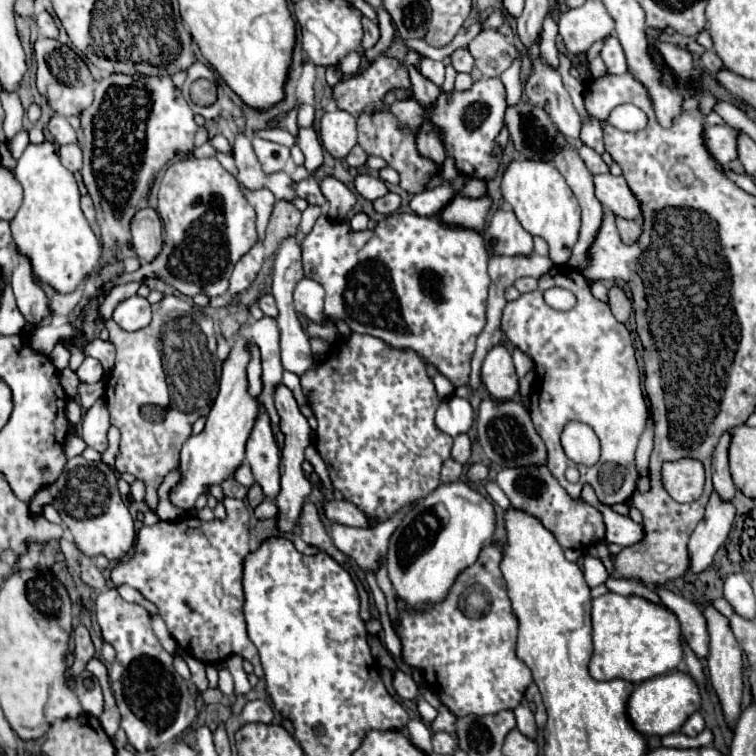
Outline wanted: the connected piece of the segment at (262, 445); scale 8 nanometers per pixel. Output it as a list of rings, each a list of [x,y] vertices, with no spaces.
[[[263,411],[247,441],[245,459],[251,465],[253,477],[261,485],[265,497],[273,501],[279,493],[279,447],[271,431],[269,417]]]

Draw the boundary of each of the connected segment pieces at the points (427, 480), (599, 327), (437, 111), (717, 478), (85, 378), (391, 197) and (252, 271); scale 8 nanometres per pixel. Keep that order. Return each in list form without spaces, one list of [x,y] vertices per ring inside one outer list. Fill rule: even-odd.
[[[351,333],[347,339],[339,337],[331,349],[327,351],[321,361],[317,361],[317,365],[313,365],[311,369],[307,369],[303,375],[301,375],[301,387],[303,387],[303,393],[307,397],[307,405],[311,407],[315,419],[317,419],[317,437],[313,441],[315,449],[319,451],[321,459],[325,461],[327,465],[327,471],[329,471],[329,477],[331,477],[331,485],[333,489],[341,491],[343,499],[353,503],[357,509],[361,509],[367,517],[369,517],[369,525],[375,527],[377,523],[383,523],[387,519],[391,519],[397,511],[401,511],[405,505],[411,505],[423,497],[427,497],[433,489],[437,489],[437,485],[441,483],[441,465],[445,459],[451,457],[451,447],[453,447],[453,437],[449,437],[447,433],[441,433],[433,421],[435,417],[435,411],[437,411],[437,405],[441,403],[441,399],[437,397],[437,391],[433,387],[433,381],[431,377],[427,375],[425,371],[425,363],[417,357],[417,353],[413,351],[399,351],[399,349],[389,349],[389,345],[385,345],[385,341],[381,341],[379,337],[365,337],[361,333]]]
[[[553,265],[549,273],[539,277],[539,289],[509,301],[503,309],[501,327],[507,339],[535,361],[537,375],[531,389],[531,419],[539,437],[545,441],[547,467],[553,477],[575,499],[581,487],[589,483],[601,503],[625,503],[633,495],[639,477],[635,469],[635,449],[639,433],[643,433],[645,427],[629,423],[629,417],[639,417],[639,411],[647,411],[641,373],[627,327],[613,317],[607,303],[591,295],[589,283],[581,271],[569,265]],[[549,287],[569,289],[577,297],[577,305],[569,311],[551,309],[543,301],[543,291]],[[569,421],[587,423],[597,433],[601,441],[601,459],[595,467],[575,465],[565,455],[559,435]],[[571,465],[581,473],[577,483],[565,479],[565,471]]]
[[[491,77],[491,79],[481,79],[481,81],[473,83],[473,87],[467,91],[461,91],[461,93],[453,91],[453,95],[449,95],[449,97],[445,93],[441,93],[437,103],[429,109],[421,107],[411,97],[405,101],[395,101],[389,111],[399,119],[401,127],[411,129],[413,133],[417,133],[419,125],[429,117],[441,131],[447,155],[451,155],[455,159],[457,171],[467,177],[477,177],[477,179],[489,181],[497,175],[499,161],[501,161],[501,159],[493,159],[491,151],[493,151],[493,141],[501,131],[505,107],[507,107],[505,105],[505,87],[499,77]]]
[[[723,433],[719,439],[719,445],[713,453],[713,485],[715,491],[725,499],[731,501],[735,495],[735,485],[729,473],[729,463],[727,463],[727,449],[731,443],[731,433]]]
[[[85,357],[85,361],[81,363],[81,367],[77,371],[77,377],[83,383],[97,383],[103,377],[103,367],[101,367],[101,363],[97,359]]]
[[[387,193],[385,197],[379,197],[373,201],[373,209],[377,213],[385,213],[385,215],[395,213],[399,209],[399,205],[401,205],[401,197],[397,193]]]
[[[249,253],[243,255],[243,257],[239,259],[239,263],[235,265],[233,273],[231,273],[229,293],[231,293],[231,295],[237,295],[237,293],[245,291],[245,289],[253,283],[253,279],[257,277],[259,269],[261,269],[261,263],[259,263],[259,261],[255,261]]]

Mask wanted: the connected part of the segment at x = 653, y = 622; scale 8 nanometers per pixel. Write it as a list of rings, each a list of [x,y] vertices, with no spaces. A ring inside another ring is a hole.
[[[605,593],[593,603],[593,657],[589,663],[589,673],[593,679],[609,681],[609,679],[625,679],[631,683],[641,683],[651,677],[675,671],[683,663],[683,645],[681,645],[681,625],[677,621],[677,615],[657,603],[651,603],[645,597],[639,595],[617,595],[617,593]]]

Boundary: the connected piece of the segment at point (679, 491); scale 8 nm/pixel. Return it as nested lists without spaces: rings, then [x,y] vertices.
[[[687,459],[685,473],[679,473],[675,477],[663,473],[663,483],[667,493],[679,503],[697,501],[697,497],[701,497],[703,493],[703,481],[705,481],[703,465],[695,459]]]

